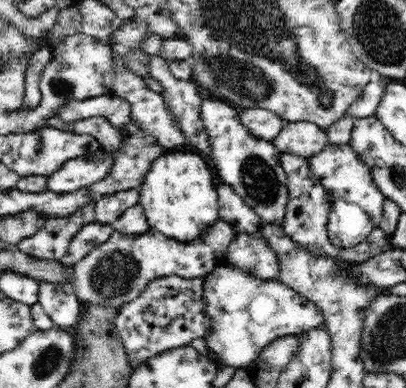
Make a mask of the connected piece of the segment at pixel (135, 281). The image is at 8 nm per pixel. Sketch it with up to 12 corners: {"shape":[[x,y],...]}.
{"shape":[[235,228],[198,240],[114,231],[74,264],[84,305],[122,308],[152,280],[226,266]]}

